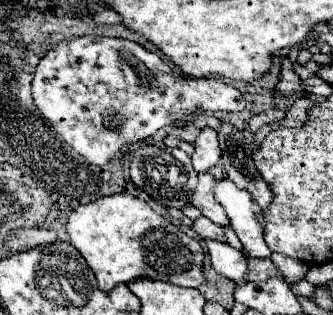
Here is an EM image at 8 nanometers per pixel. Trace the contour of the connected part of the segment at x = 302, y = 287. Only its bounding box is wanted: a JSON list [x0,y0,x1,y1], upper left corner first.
[290,279,314,297]

